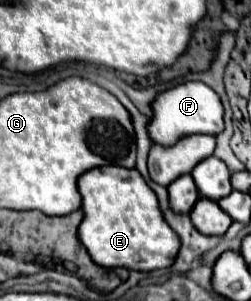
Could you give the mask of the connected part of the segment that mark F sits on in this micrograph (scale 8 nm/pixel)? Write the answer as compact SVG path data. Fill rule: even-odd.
M186 81L172 89L160 91L152 101L152 119L148 123L150 141L162 147L170 147L184 135L218 135L224 129L224 109L220 97L202 81Z

